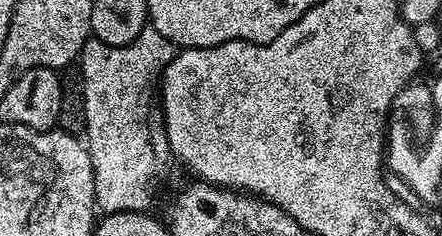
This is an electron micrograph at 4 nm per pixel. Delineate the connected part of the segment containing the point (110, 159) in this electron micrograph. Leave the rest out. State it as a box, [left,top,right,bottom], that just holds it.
[77,26,177,213]

